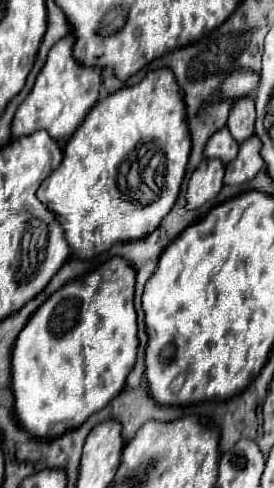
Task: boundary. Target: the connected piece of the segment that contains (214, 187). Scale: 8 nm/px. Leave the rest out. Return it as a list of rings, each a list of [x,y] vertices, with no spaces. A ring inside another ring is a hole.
[[[203,159],[187,185],[187,209],[197,209],[213,199],[223,187],[225,167],[219,159]]]

